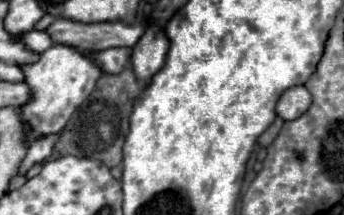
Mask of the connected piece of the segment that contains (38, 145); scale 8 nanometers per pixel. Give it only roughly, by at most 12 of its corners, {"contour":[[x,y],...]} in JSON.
{"contour":[[61,133],[39,137],[23,159],[21,173],[45,161]]}

